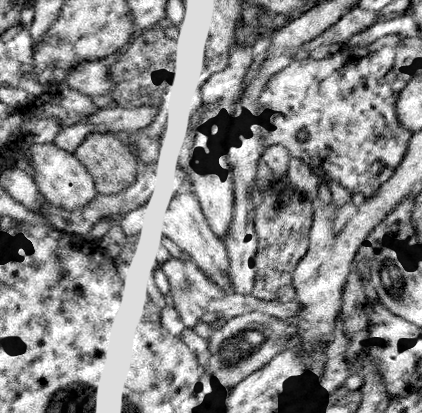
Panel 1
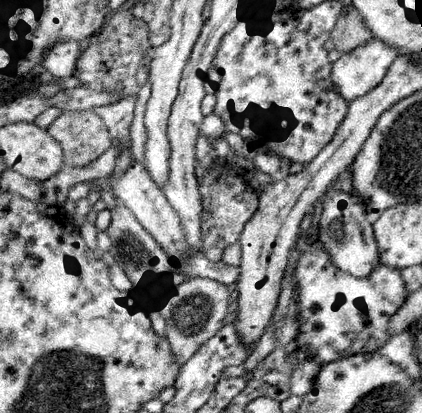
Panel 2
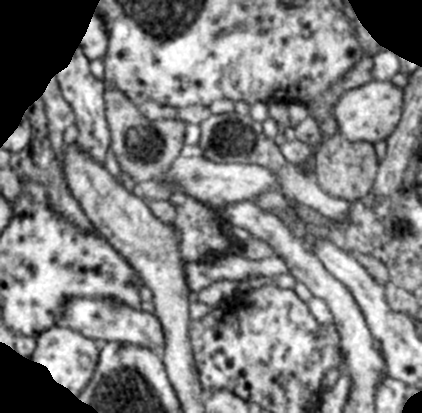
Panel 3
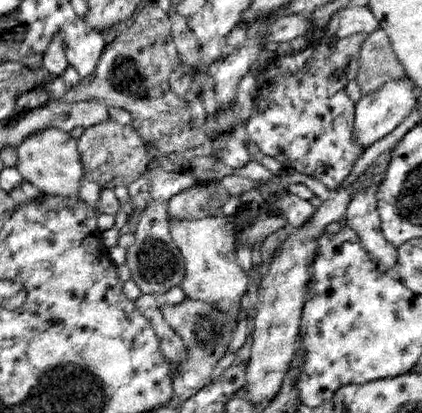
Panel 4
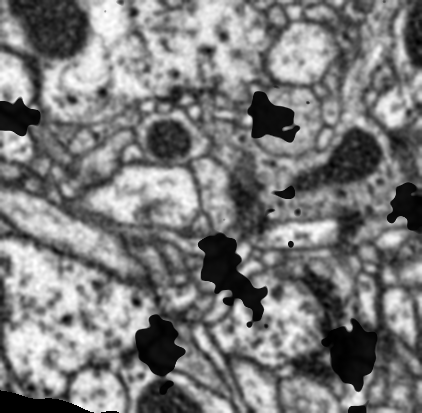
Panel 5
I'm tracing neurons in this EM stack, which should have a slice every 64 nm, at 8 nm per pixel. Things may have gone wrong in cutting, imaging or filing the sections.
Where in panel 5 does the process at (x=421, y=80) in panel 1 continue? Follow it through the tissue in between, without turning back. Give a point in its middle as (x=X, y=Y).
(x=257, y=388)

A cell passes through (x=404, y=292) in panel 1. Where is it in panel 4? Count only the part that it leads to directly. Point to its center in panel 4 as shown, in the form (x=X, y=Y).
(x=363, y=217)

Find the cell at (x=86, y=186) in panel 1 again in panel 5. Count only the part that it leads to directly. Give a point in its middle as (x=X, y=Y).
(x=303, y=51)

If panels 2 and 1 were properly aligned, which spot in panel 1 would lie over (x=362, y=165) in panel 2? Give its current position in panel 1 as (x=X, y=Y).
(x=415, y=209)

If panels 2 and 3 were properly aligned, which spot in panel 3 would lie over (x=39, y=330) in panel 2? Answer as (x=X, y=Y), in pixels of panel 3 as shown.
(x=225, y=8)

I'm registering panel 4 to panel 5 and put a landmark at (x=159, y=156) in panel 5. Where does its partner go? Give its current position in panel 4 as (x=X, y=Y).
(x=173, y=265)

